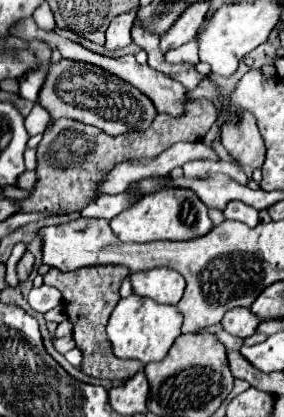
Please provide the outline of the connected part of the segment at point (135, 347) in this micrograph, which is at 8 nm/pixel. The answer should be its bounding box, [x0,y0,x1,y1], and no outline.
[106,294,182,364]

